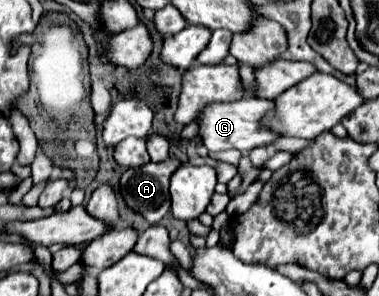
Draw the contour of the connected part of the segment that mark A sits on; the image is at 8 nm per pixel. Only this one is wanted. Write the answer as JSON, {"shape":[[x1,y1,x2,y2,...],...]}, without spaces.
{"shape":[[166,159,124,171,120,179,120,195,124,203,140,213,150,225,156,225,170,209,168,181,178,167,178,159]]}

